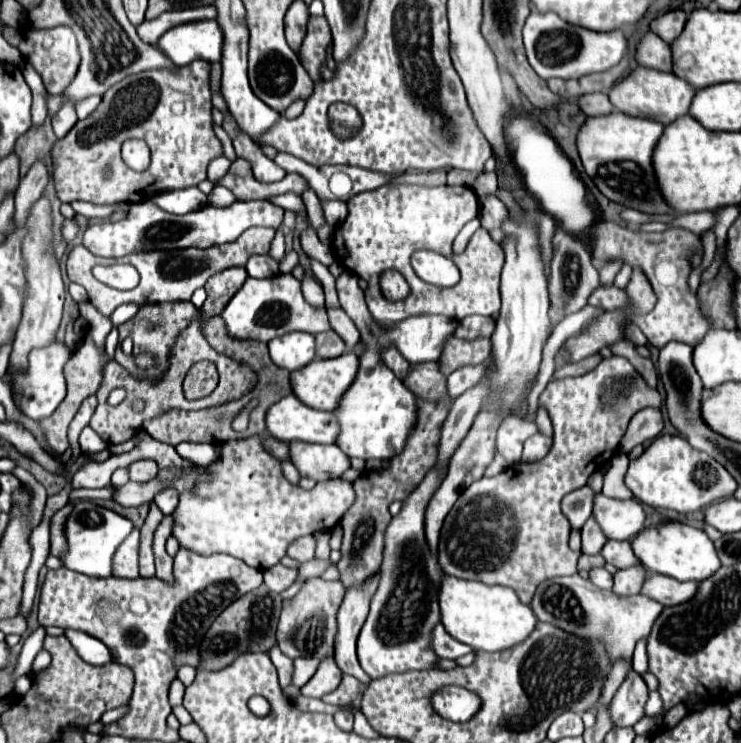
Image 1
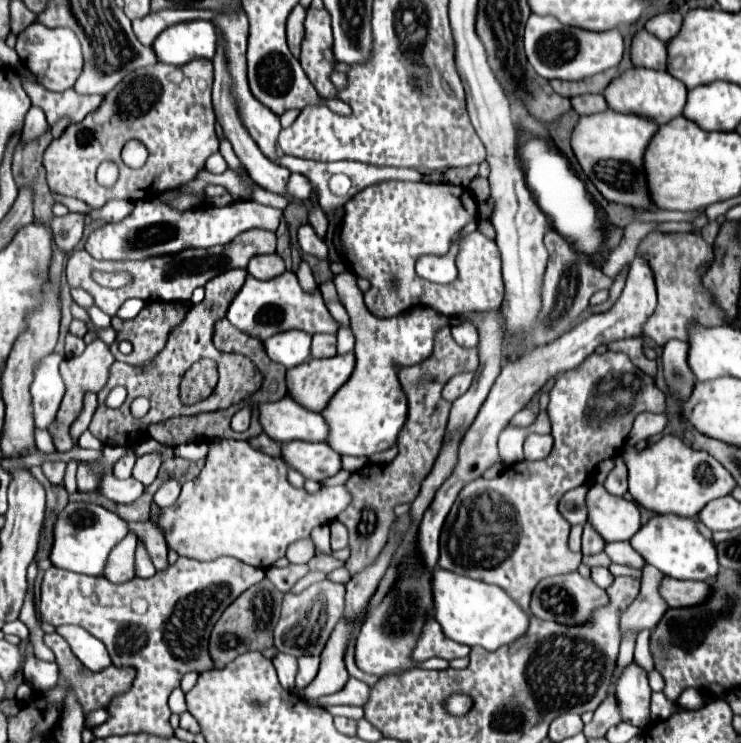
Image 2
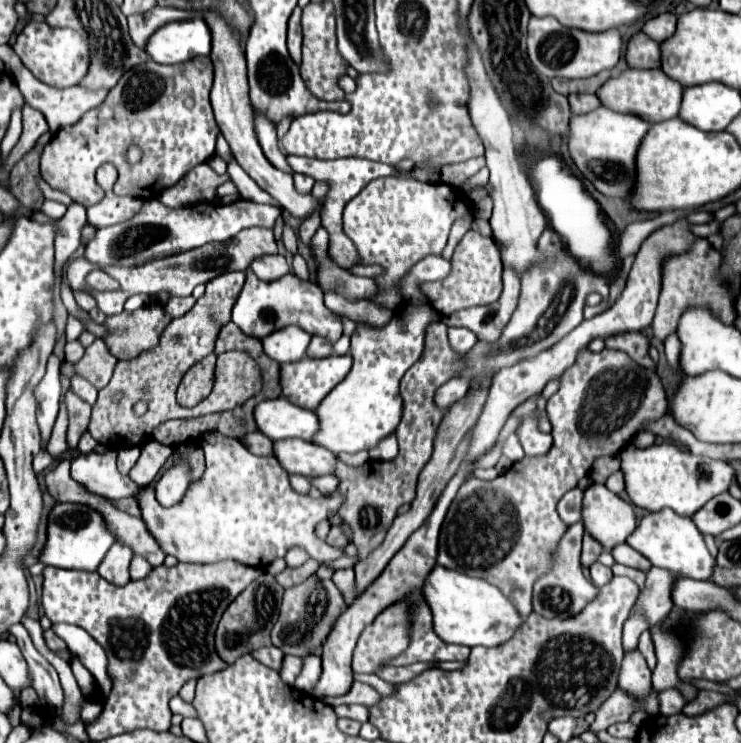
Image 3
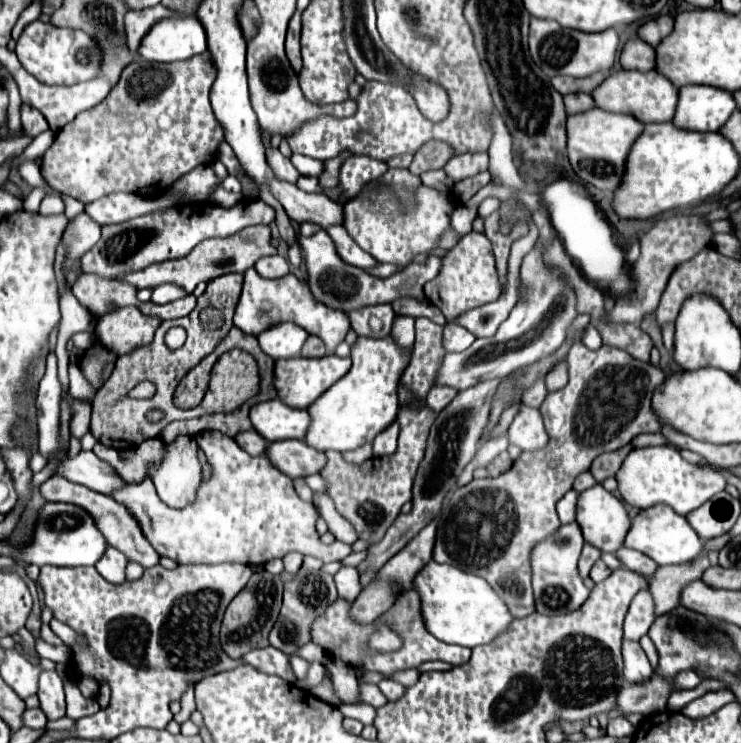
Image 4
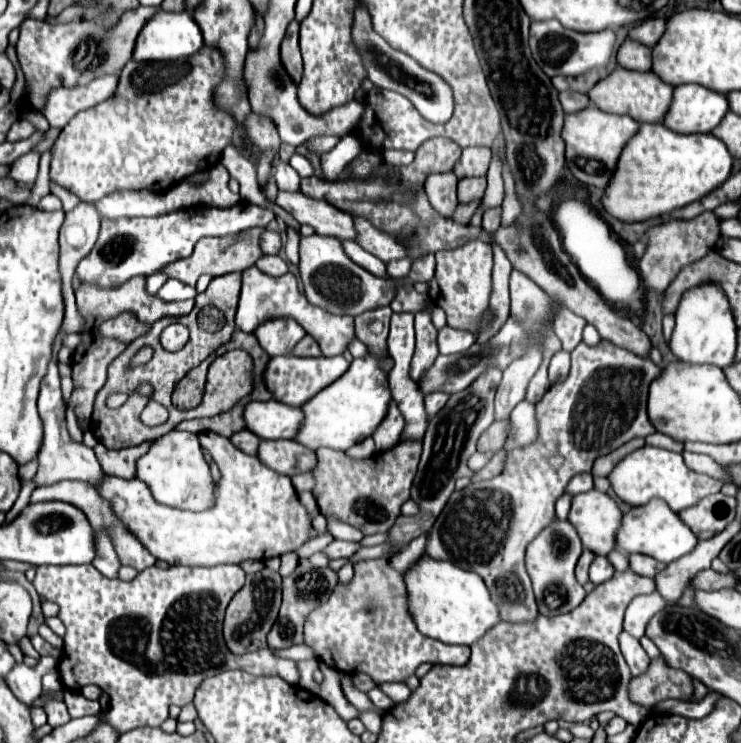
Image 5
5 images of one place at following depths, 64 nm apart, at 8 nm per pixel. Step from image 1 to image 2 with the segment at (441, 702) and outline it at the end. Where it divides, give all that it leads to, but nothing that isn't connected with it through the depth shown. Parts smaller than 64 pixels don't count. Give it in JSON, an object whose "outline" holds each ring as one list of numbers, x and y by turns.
{"outline":[[452,694,452,696,446,700,448,712,450,712,450,714,456,714,456,716,466,714,466,712,470,710,470,706,472,706,472,700,470,700,468,696,464,696,464,694]]}

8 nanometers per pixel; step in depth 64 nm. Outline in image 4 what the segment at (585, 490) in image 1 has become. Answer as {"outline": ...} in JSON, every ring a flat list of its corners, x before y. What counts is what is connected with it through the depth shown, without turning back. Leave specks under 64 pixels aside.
{"outline":[[570,490,562,496,562,500,556,504,556,510,558,510,558,518,562,524,566,522,572,522,574,520,574,510,576,510,576,500,578,500,578,492]]}

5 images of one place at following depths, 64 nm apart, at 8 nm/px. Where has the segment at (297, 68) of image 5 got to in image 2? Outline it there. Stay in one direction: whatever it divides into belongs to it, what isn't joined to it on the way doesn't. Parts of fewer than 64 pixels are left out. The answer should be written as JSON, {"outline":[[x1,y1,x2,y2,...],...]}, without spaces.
{"outline":[[300,4,294,6,294,10,288,16,288,26,286,26,288,46,296,58,300,56,300,42,304,38,304,18,306,18,306,10]]}

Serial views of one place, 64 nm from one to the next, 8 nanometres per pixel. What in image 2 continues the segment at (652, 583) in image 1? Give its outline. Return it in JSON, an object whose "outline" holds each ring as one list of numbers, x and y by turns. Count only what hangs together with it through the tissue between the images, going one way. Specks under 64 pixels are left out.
{"outline":[[664,578,660,586,662,598,672,608,688,608,694,604,700,604,706,600,710,590,708,582,696,582,696,580,676,580,676,578]]}

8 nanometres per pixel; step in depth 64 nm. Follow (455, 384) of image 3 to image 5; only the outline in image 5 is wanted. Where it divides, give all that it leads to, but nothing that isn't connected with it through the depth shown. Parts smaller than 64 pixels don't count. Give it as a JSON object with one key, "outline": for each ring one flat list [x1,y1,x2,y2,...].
{"outline":[[432,392,432,394,428,394,428,396,424,398,426,414,428,414,428,416,438,414,438,410,446,404,446,400,448,400,448,394,444,394,444,392]]}

